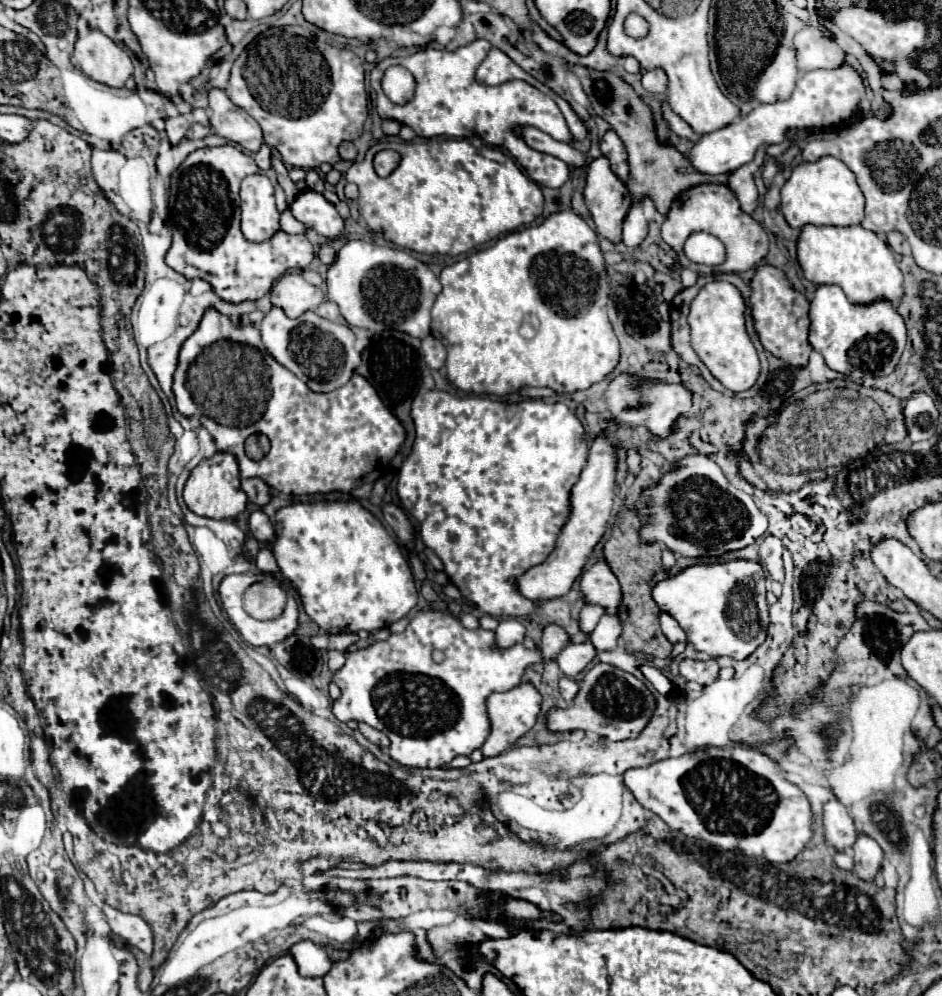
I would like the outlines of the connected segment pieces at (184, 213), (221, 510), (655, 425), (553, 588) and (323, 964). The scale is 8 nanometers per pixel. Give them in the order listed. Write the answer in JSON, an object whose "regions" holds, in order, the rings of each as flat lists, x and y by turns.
{"regions":[[[234,145,196,149,174,171,170,181,168,209,174,239,166,253,166,263,186,277,206,279,214,291,230,303,260,299,288,269,306,269,314,259,314,247,306,235,288,235,280,229,262,243,244,237,240,229,240,183,250,173,268,175,276,191,276,207,288,207,284,191,276,183,274,169,262,171,250,153,244,153]],[[216,453,210,459,200,461,200,465,190,473,184,487,184,503,196,515,208,519,236,519,246,507,246,493,240,489,238,463,230,453]],[[618,375,608,391,606,391,606,403,608,403,608,415,610,419,624,421,628,427,646,427,658,441,672,435,672,423,674,419,690,409,690,391,682,385,670,385,670,383,656,383,646,381,630,375]],[[594,441,590,445,590,455,588,455,588,465,584,467,580,481,572,487,570,493,570,517,566,521,566,525,562,527,554,551,550,553,550,557,540,563,538,567,528,569,520,579,516,579,516,587,518,591,532,599,532,601,548,601,560,595,566,595,574,583,574,579,582,573,584,563,590,559,594,547,598,545,598,541,602,539,608,521,610,521,610,513,612,513,612,499,614,499,614,447,610,441]],[[300,941,292,945,290,955,294,957,298,971,304,977,324,977,332,965,326,955,326,949,312,941]]]}

